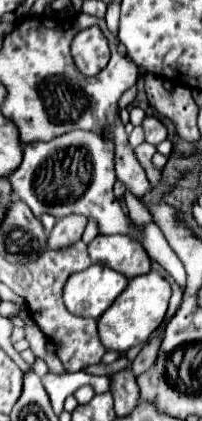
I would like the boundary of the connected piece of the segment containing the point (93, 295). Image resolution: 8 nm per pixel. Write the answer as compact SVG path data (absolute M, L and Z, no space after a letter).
M89 266L69 276L63 288L63 300L71 314L99 318L115 298L125 290L127 278L107 266Z

